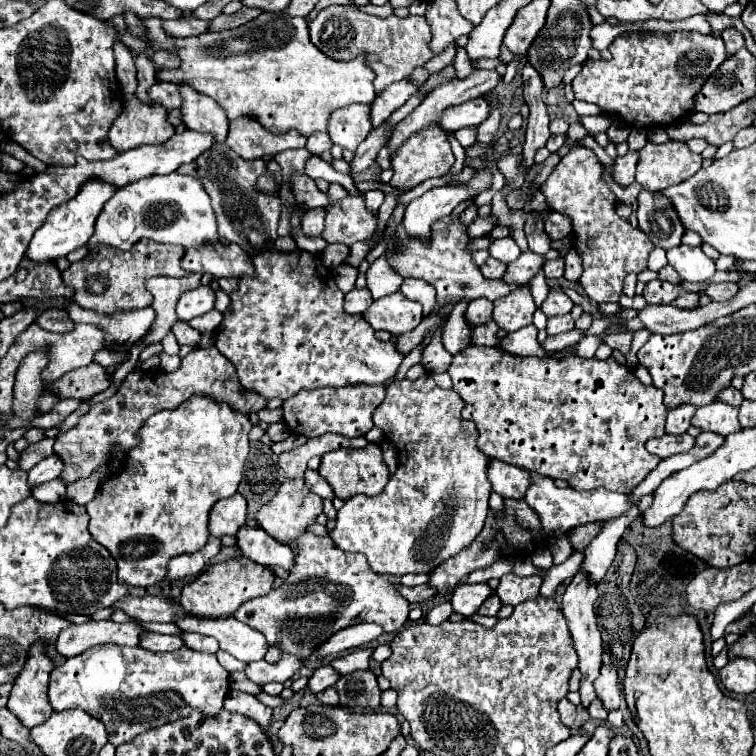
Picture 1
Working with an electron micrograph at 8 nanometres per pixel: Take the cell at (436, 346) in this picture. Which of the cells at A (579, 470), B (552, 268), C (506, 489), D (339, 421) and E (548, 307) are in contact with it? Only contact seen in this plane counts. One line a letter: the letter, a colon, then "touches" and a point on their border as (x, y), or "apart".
A: touches (450, 362)
B: apart
C: apart
D: apart
E: apart

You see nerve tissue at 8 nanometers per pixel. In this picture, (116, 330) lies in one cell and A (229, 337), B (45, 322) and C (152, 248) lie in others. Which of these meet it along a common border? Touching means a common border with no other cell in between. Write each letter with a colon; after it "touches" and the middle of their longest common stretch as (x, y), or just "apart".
A: apart
B: touches (70, 317)
C: touches (107, 314)

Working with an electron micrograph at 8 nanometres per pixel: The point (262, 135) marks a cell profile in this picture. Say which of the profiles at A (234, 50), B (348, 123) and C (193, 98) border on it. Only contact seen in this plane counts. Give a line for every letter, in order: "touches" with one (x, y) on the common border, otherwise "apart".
A: touches (268, 129)
B: apart
C: touches (227, 132)

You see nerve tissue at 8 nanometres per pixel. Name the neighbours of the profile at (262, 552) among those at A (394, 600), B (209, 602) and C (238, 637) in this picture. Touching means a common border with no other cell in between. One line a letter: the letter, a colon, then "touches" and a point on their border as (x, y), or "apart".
A: touches (294, 556)
B: touches (254, 561)
C: apart

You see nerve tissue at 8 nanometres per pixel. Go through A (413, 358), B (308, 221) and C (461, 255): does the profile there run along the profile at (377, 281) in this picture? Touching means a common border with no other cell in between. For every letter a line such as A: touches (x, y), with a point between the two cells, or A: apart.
A: apart
B: apart
C: touches (393, 269)

